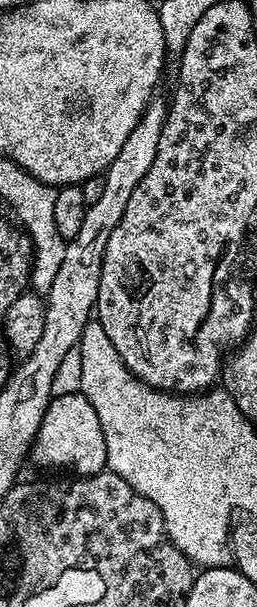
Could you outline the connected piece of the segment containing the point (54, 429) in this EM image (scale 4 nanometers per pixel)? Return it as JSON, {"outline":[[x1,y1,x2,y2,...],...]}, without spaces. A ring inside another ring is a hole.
{"outline":[[83,394,57,395,47,407,39,426,39,434,29,452,43,467,68,467,76,476,95,475,107,467,105,433,101,433,101,421,97,421,97,409,89,405]]}

